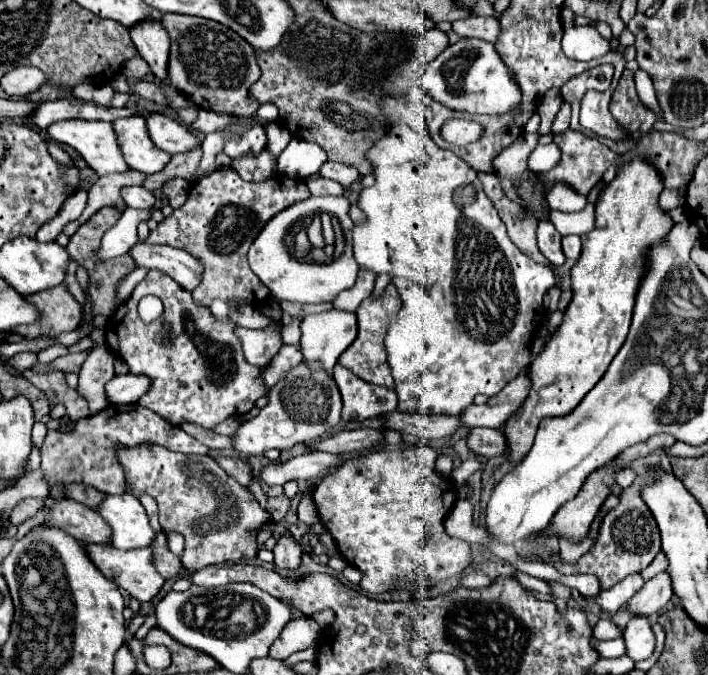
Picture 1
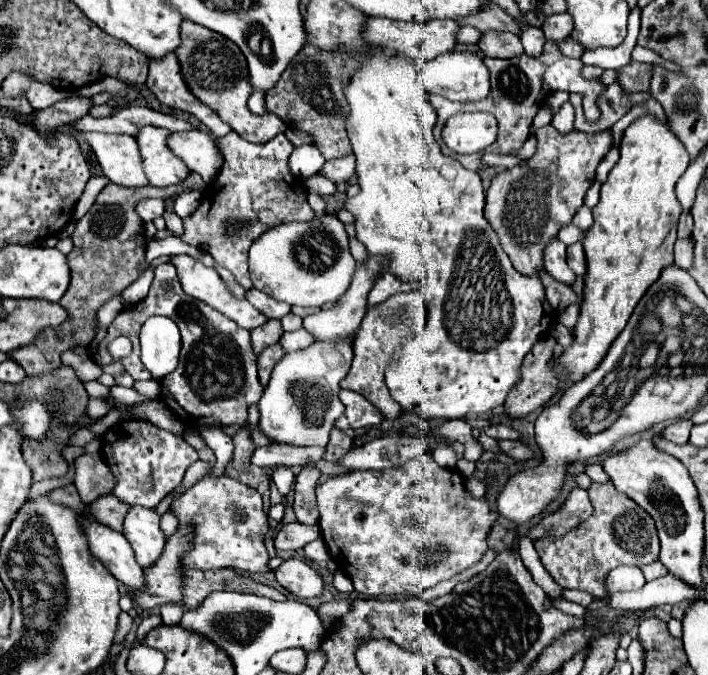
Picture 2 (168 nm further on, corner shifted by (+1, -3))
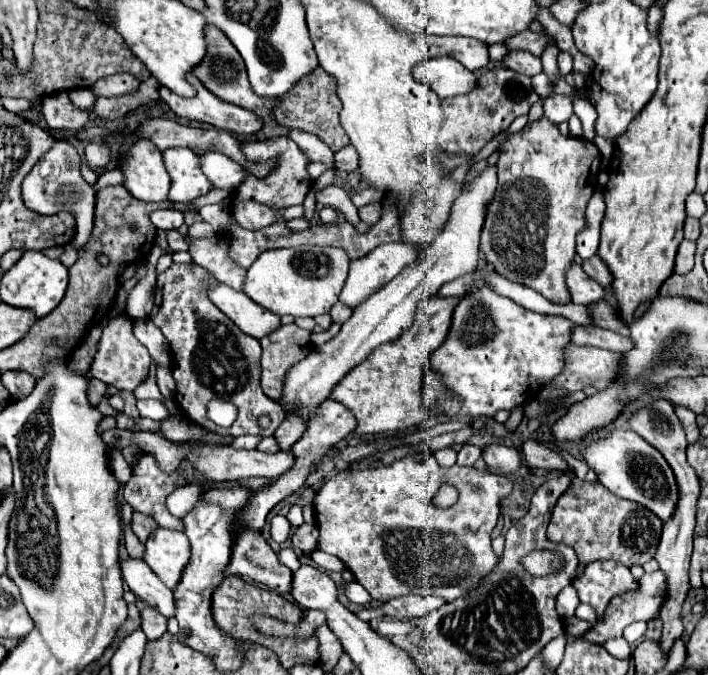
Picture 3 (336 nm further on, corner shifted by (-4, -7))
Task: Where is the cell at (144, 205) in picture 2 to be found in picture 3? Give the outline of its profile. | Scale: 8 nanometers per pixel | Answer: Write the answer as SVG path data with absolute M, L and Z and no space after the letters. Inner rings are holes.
M165 208L165 210L153 210L151 212L151 222L155 228L159 230L179 230L183 226L183 212L179 210L171 210L171 208Z

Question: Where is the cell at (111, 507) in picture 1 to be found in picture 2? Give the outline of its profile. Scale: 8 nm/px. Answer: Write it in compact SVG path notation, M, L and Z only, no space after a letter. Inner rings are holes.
M132 506L132 510L126 514L124 536L142 568L156 564L166 546L166 534L160 530L160 516L142 506Z

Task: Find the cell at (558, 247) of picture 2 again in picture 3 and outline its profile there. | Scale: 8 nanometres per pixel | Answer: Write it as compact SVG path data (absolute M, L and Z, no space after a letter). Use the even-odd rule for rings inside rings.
M573 262L567 268L567 288L575 304L587 306L603 298L603 288L595 280L591 280L587 274L583 274L583 268L577 262Z

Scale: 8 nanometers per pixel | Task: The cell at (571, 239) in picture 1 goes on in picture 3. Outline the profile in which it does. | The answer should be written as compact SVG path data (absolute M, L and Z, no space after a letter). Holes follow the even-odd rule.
M591 256L591 258L583 260L583 270L589 278L595 278L595 282L599 282L603 288L607 288L611 284L611 272L607 270L607 266L603 264L601 258Z

